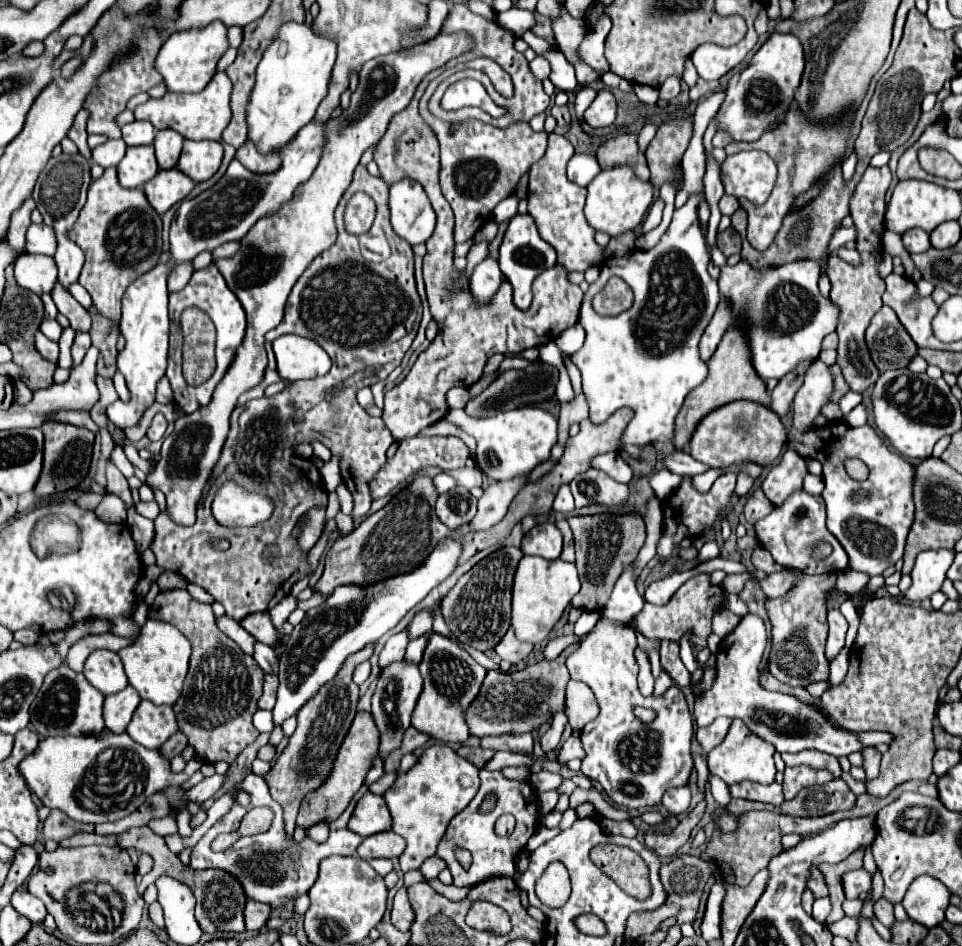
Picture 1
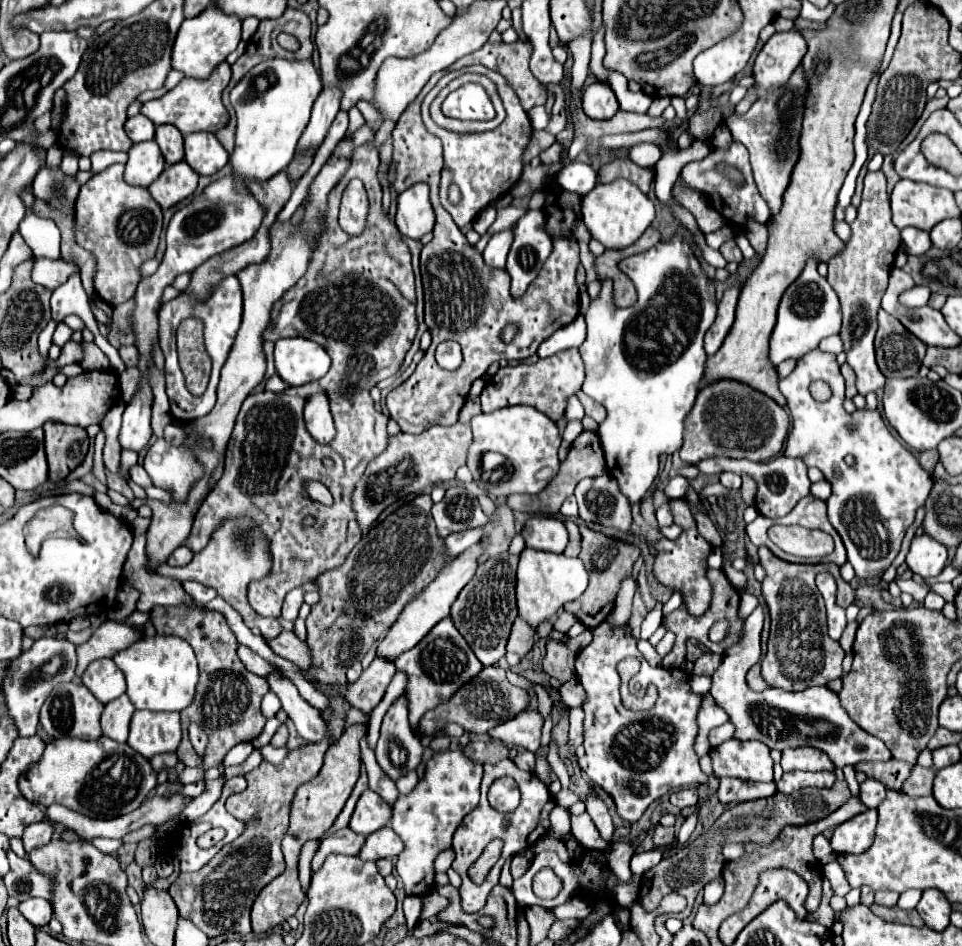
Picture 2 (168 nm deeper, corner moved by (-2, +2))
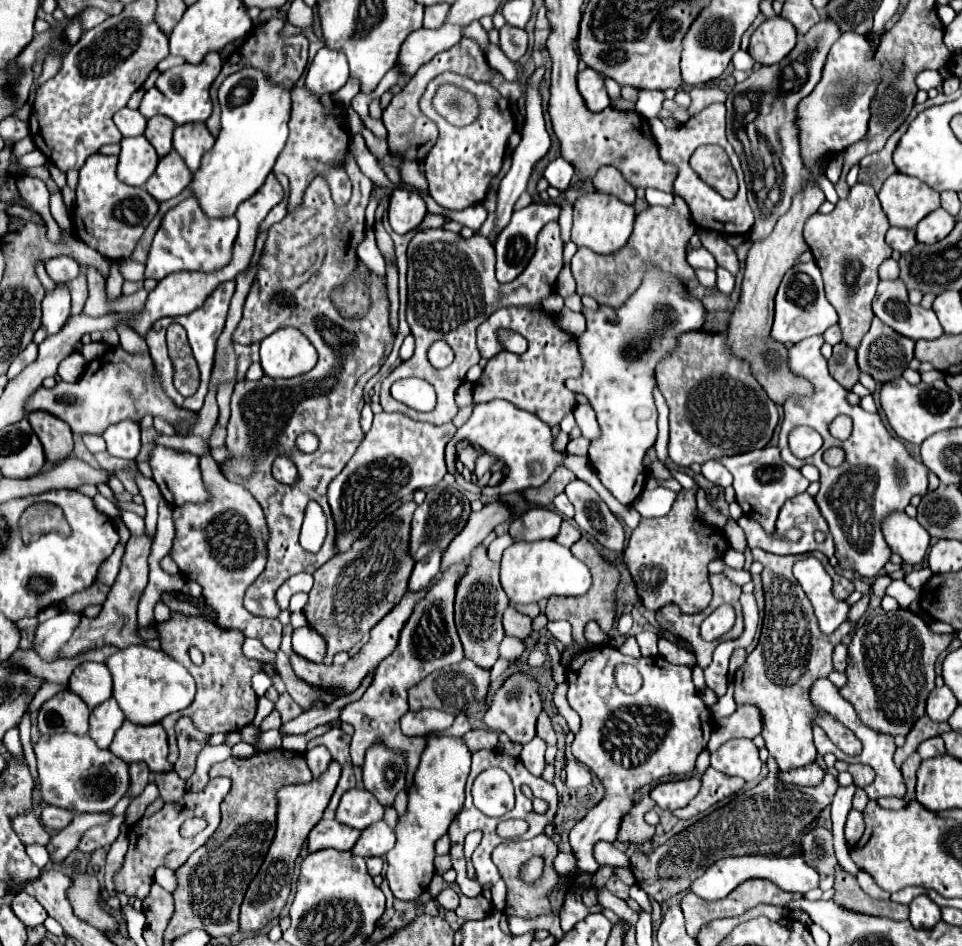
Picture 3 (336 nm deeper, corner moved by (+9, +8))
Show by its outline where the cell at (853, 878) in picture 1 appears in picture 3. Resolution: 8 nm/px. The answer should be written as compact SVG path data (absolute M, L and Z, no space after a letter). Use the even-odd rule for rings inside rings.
M732 857L732 859L724 859L720 863L714 863L700 879L696 879L692 883L692 893L696 893L698 897L706 899L706 901L718 901L722 897L726 897L728 893L732 893L740 883L748 881L748 879L768 879L772 883L776 883L782 891L788 893L806 893L810 889L818 887L820 875L816 869L808 867L804 863L804 859L800 857Z

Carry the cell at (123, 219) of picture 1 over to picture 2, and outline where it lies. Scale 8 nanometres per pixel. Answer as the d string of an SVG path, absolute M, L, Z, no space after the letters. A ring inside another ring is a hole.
M115 163L93 175L81 187L75 205L75 241L97 259L93 287L97 297L113 307L133 297L141 281L139 267L155 257L163 225L161 207L145 187L127 185L123 181L123 169L125 165Z

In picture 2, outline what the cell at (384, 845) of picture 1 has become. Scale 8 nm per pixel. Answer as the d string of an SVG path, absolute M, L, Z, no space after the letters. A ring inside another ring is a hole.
M387 825L375 833L371 833L359 853L359 857L363 861L377 861L377 859L391 859L397 857L403 851L403 841L399 839L399 835Z

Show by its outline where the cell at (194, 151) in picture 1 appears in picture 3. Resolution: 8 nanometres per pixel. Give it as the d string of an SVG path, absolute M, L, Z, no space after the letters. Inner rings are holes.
M203 122L186 123L174 129L174 149L186 159L188 169L194 173L200 167L200 159L214 147L214 137Z

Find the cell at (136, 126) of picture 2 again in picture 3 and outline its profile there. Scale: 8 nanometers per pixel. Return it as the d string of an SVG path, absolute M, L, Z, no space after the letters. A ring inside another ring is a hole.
M124 107L114 115L114 123L120 129L122 137L138 137L138 135L144 135L148 119L140 111Z

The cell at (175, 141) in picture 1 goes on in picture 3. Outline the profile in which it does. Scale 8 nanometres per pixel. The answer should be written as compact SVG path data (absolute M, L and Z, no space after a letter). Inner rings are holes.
M156 115L148 121L148 127L146 127L146 139L154 145L156 153L160 157L168 155L172 151L172 133L174 133L174 127L176 123L164 115Z

